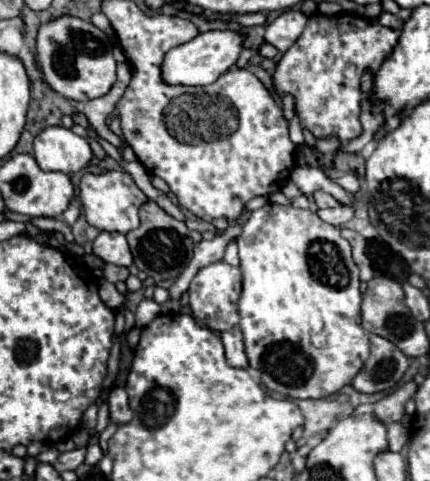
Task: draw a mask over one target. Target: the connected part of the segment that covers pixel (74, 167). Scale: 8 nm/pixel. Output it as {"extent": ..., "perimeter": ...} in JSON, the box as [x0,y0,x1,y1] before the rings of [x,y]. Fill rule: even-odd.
{"extent":[33,127,93,173],"perimeter":[[[47,127],[33,141],[33,157],[43,171],[77,173],[87,167],[93,153],[85,137],[65,127]]]}

